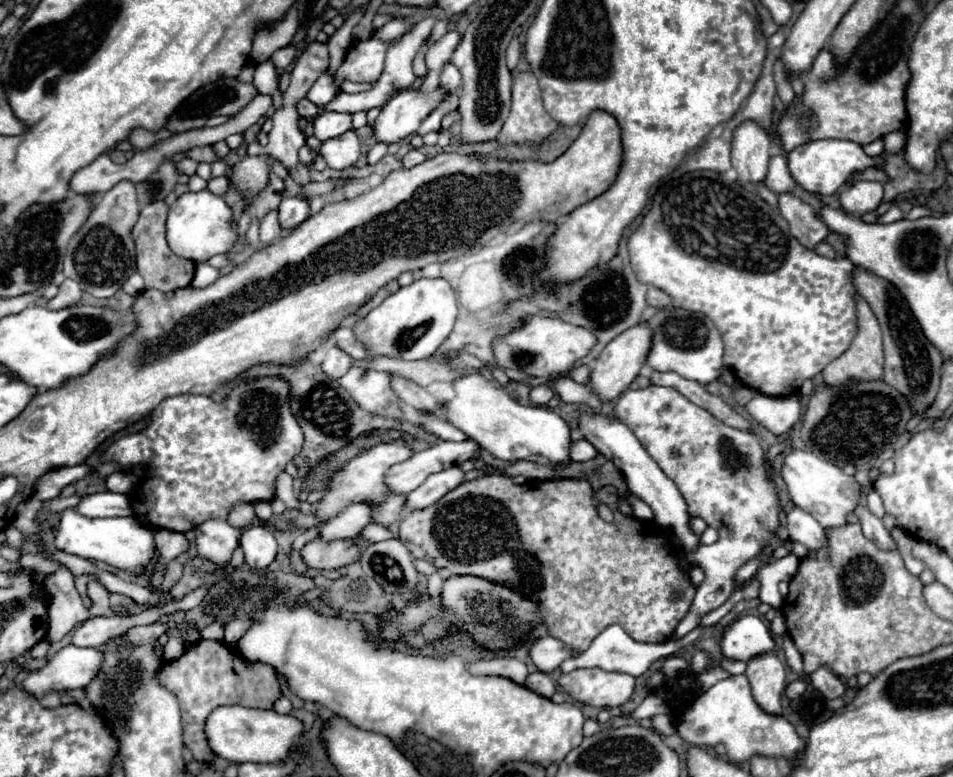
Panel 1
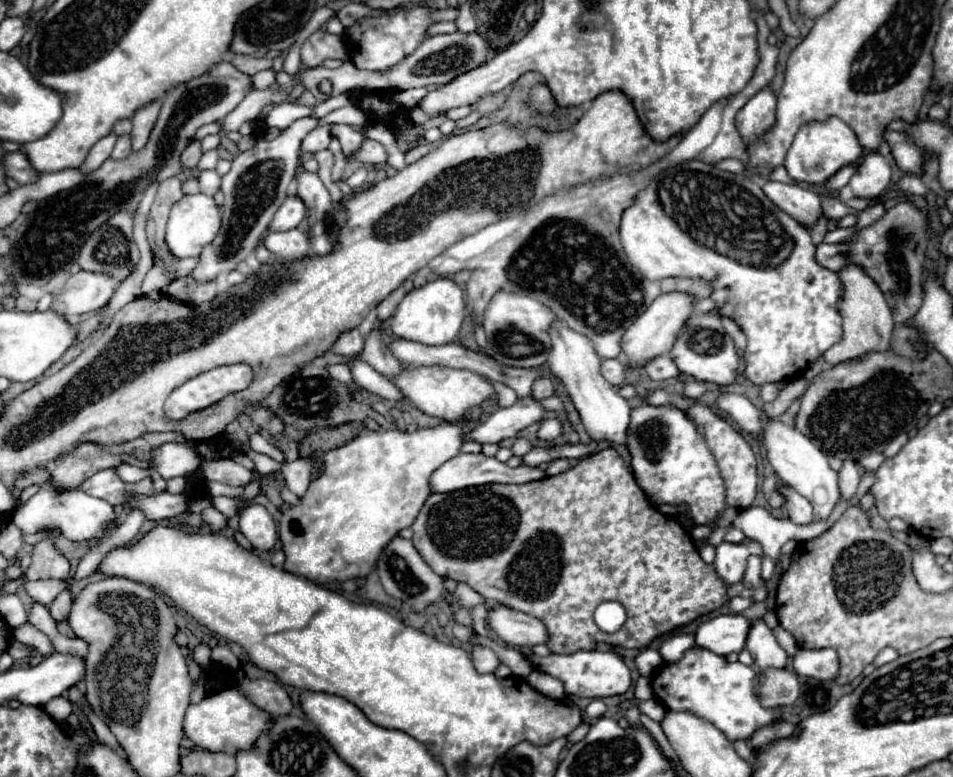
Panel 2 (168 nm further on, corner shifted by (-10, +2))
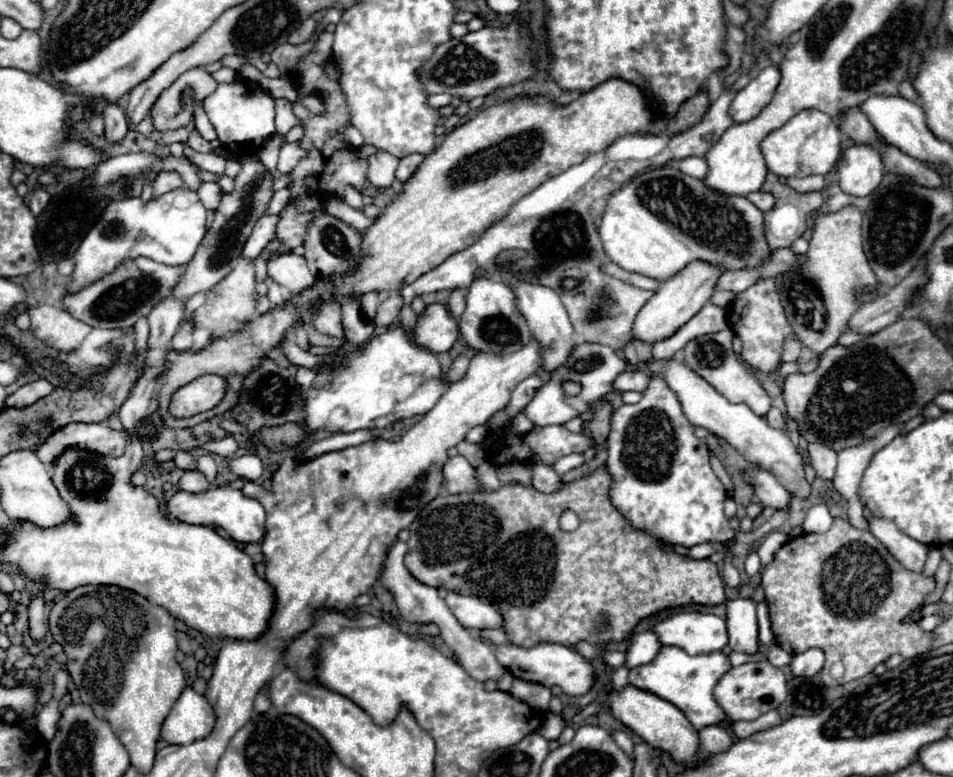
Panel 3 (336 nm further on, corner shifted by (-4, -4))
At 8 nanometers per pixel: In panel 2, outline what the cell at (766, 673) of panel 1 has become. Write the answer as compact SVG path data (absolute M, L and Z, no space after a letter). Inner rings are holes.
M755 620L751 626L751 634L747 636L747 650L751 652L757 668L761 672L769 668L785 668L789 664L787 652L779 646L771 628L765 622Z

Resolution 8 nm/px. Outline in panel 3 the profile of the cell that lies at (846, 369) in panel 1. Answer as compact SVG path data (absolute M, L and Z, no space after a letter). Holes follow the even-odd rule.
M845 206L837 212L821 212L815 216L813 234L809 240L809 250L805 252L805 262L799 262L793 270L783 272L775 278L775 286L781 298L781 304L785 308L789 326L793 328L797 340L813 350L813 354L823 354L827 348L837 344L837 338L845 332L845 320L863 304L871 302L875 298L875 292L867 294L865 298L857 298L855 290L859 286L875 286L877 278L867 262L867 256L863 252L861 244L861 210L857 206ZM813 296L819 298L825 304L825 328L821 332L815 332L807 318L809 312L813 312Z

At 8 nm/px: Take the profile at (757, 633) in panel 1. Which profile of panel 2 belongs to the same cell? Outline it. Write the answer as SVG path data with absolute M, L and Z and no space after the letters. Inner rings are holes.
M723 614L699 624L695 640L699 646L719 656L729 656L733 652L739 654L741 650L745 650L751 624L753 622L743 614Z

